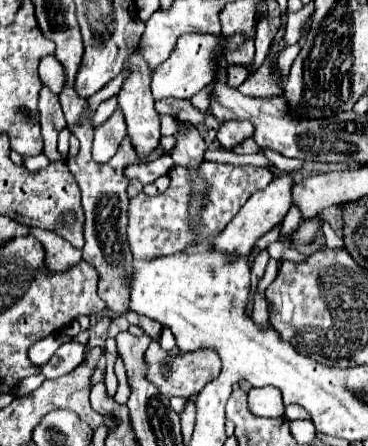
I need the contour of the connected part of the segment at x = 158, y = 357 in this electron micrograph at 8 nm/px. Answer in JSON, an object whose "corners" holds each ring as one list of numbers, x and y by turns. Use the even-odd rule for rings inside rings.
{"corners":[[152,341,148,351,146,351,146,359,148,359,148,379,152,379,152,383,156,383,160,387,160,391,166,397,192,397,200,391,200,387,204,387,204,383,216,379,222,371,222,361,218,357,218,353,214,349,196,349,196,351,178,351,178,347,164,351,160,347,160,341],[162,363,170,363,172,365,172,375,170,379,162,379,160,375,160,365]]}

